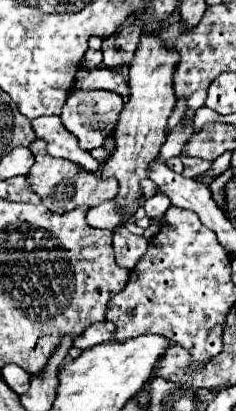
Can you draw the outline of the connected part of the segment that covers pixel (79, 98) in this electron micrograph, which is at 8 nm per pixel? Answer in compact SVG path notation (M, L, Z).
M75 89L67 103L63 105L63 113L61 113L61 121L63 125L79 139L81 149L91 151L95 147L101 147L105 143L105 139L109 135L113 135L117 123L119 123L119 115L123 111L123 97L111 91L79 91Z

